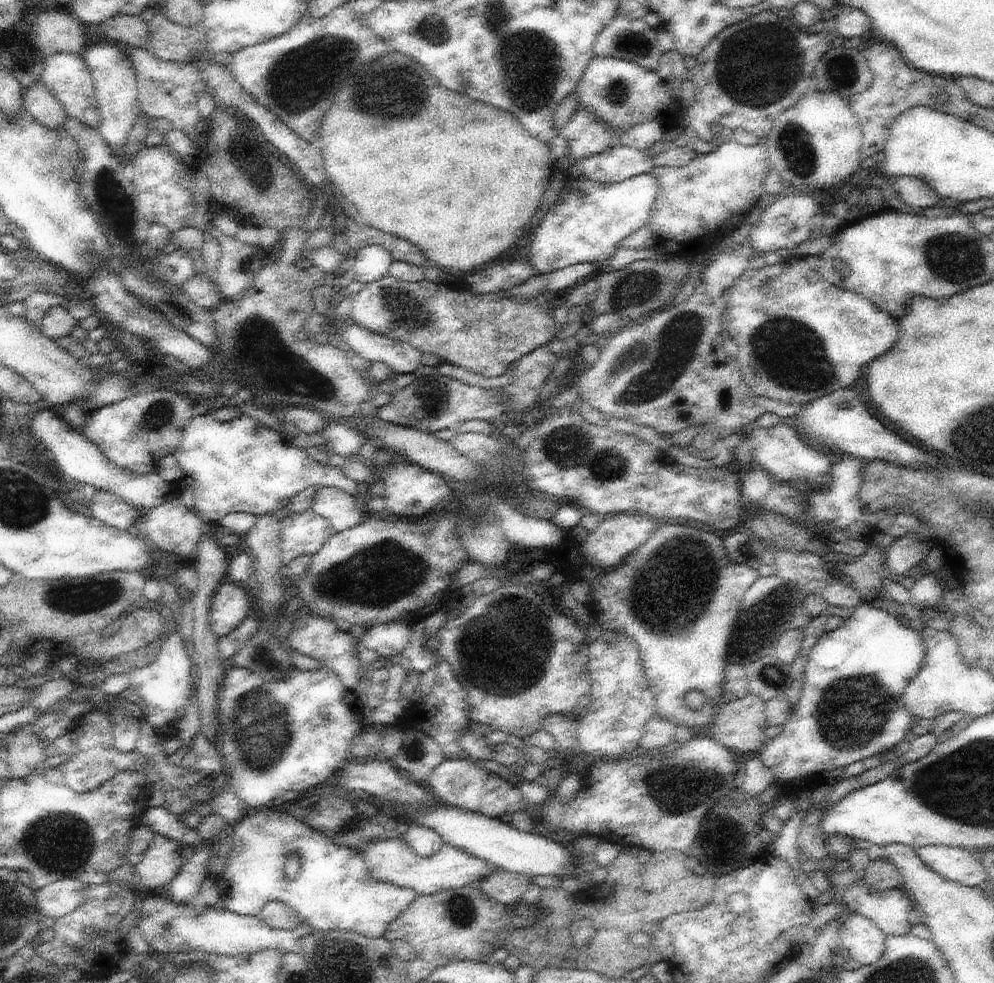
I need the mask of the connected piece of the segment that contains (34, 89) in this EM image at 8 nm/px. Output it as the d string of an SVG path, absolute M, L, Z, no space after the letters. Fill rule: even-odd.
M41 78L23 93L25 110L43 126L60 129L68 116L56 96L41 82Z

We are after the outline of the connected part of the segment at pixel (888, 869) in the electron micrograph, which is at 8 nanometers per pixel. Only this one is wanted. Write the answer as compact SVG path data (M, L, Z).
M876 858L862 880L867 885L869 894L904 887L902 874L888 858Z

